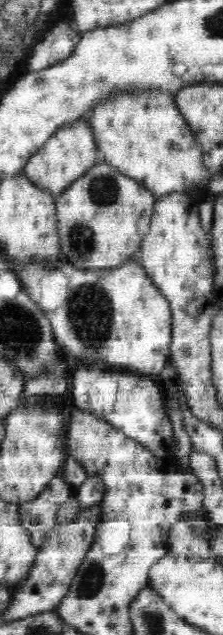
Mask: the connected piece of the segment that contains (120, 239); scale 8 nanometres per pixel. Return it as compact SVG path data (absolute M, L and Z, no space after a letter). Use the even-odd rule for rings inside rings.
M99 160L86 169L73 184L56 196L56 217L60 236L60 252L79 268L103 269L120 265L126 258L136 257L143 237L149 232L156 196L141 181L125 176L108 161Z

